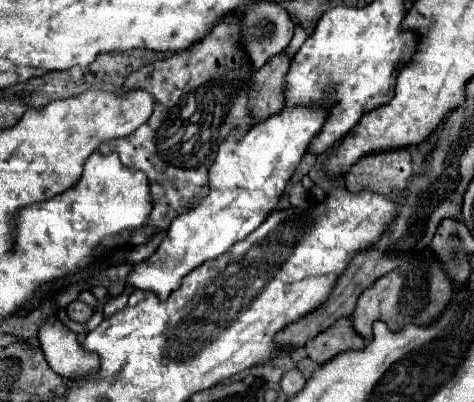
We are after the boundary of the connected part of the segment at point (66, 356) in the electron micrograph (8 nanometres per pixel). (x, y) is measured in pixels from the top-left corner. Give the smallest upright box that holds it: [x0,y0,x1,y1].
[38,318,98,380]

